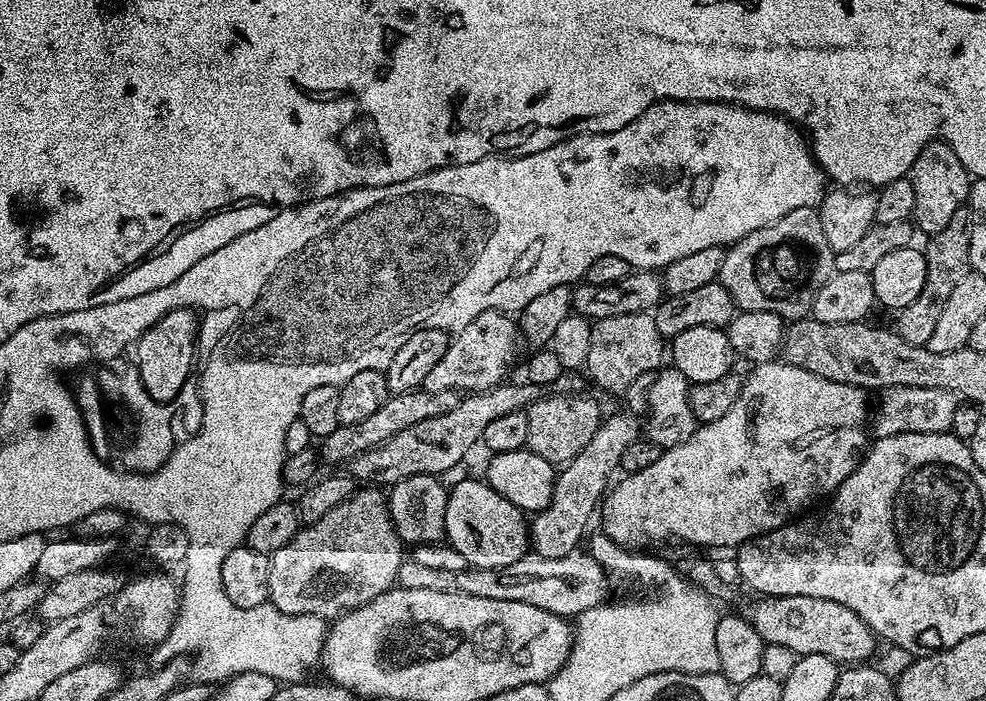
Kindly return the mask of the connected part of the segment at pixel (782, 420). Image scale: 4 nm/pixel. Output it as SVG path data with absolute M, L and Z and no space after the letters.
M787 362L758 364L751 370L753 372L748 377L746 375L743 377L738 402L734 402L734 406L730 406L730 410L726 410L726 414L722 414L722 418L718 418L718 422L699 425L696 433L689 440L673 448L663 449L658 462L654 462L654 466L646 466L646 470L641 472L629 472L623 478L620 478L624 480L617 479L611 485L610 491L605 495L598 509L599 527L610 539L631 550L643 549L643 544L647 540L668 540L671 536L676 539L676 542L683 542L688 546L701 546L700 544L704 544L703 547L708 550L714 546L737 547L745 544L747 540L752 540L756 536L761 536L770 530L780 528L783 524L789 523L797 519L801 514L807 513L813 507L811 504L815 496L825 495L824 497L827 497L835 492L837 486L842 482L846 482L846 478L850 478L852 471L860 465L860 457L869 443L869 393L862 388L855 388L842 382L832 382L830 378L822 378L818 374L810 374L810 370L802 370L798 366Z

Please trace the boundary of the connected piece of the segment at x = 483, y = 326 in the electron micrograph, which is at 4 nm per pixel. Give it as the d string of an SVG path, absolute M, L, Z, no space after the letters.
M498 308L482 310L470 326L449 339L446 354L442 354L436 365L430 366L430 374L426 374L422 385L423 391L454 390L461 394L479 394L496 387L507 377L504 375L516 356L516 340L518 344L518 324L509 313Z

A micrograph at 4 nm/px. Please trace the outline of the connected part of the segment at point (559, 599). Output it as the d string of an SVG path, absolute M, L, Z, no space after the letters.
M575 550L566 557L546 558L529 554L502 568L473 568L462 571L427 569L410 559L399 566L397 585L404 589L440 590L450 594L473 594L478 598L493 598L504 602L526 602L538 610L550 610L565 618L577 618L583 611L605 603L610 573L587 551Z

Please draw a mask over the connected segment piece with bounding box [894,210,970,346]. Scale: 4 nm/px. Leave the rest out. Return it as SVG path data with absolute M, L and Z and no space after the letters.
M961 210L941 232L931 233L927 237L928 245L923 245L922 251L926 258L926 286L922 286L922 294L910 302L910 306L899 309L895 313L894 331L906 342L928 345L930 334L934 334L934 326L942 314L942 306L946 306L946 298L950 298L950 290L958 282L958 278L970 268L970 238L968 228L970 216Z

